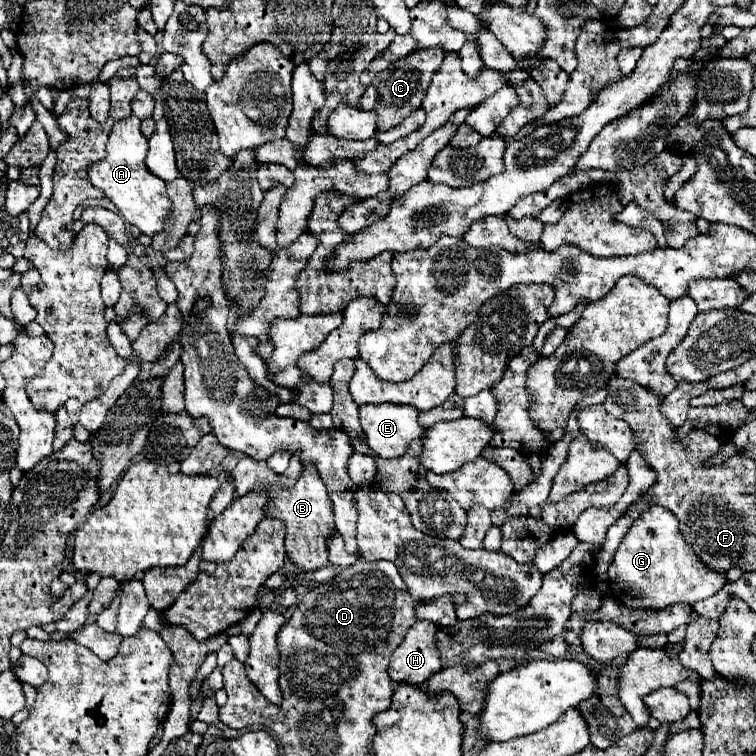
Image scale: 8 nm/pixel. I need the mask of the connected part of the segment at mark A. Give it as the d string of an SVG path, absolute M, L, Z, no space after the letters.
M131 115L115 123L107 141L107 157L89 169L89 179L91 183L95 183L97 189L105 193L109 201L115 203L115 207L129 225L135 225L143 235L153 237L165 229L165 221L171 217L173 205L167 195L165 181L147 171L145 155L147 139L141 133L141 121Z

